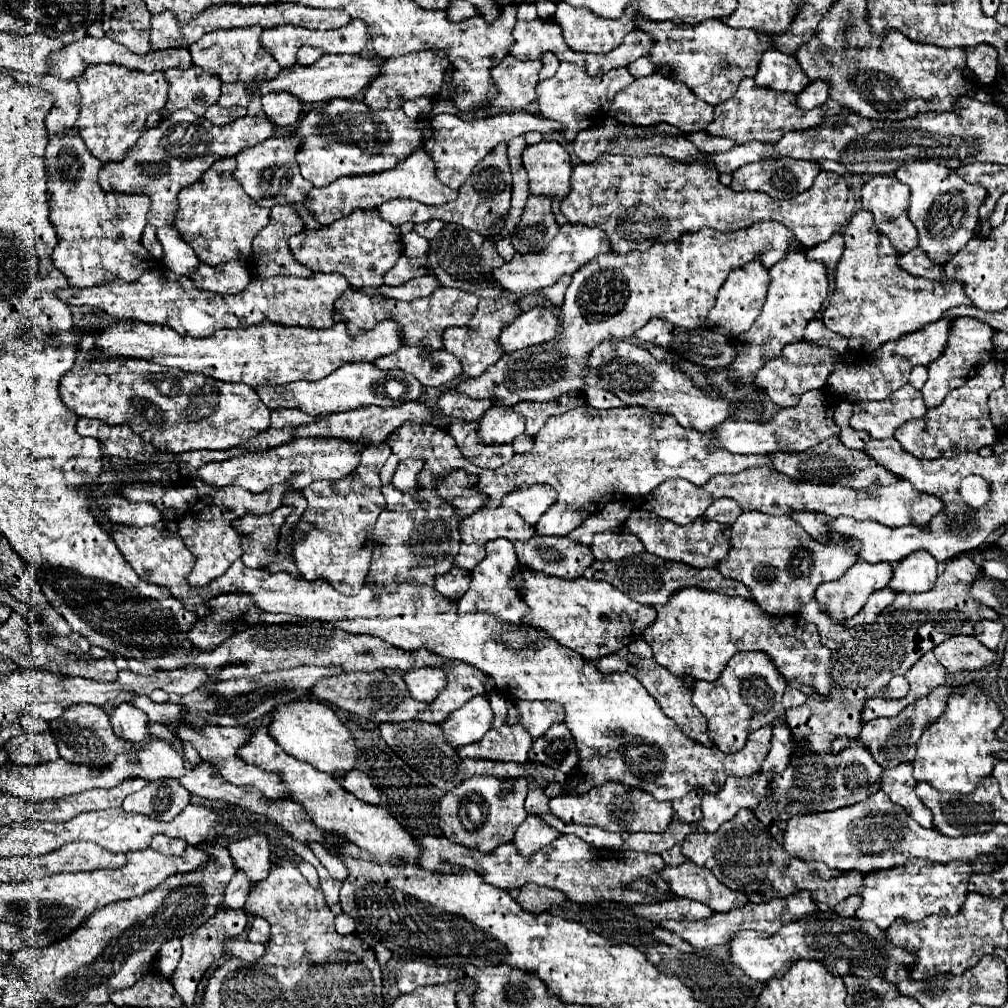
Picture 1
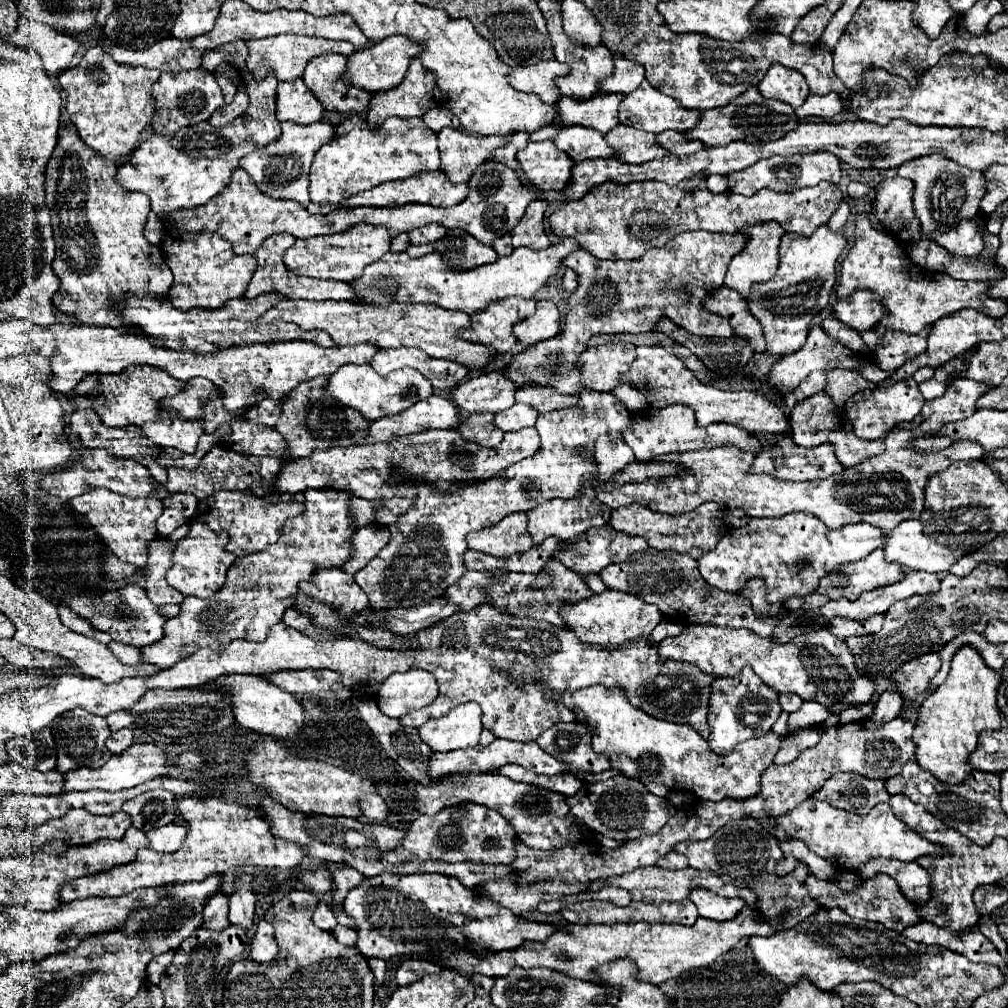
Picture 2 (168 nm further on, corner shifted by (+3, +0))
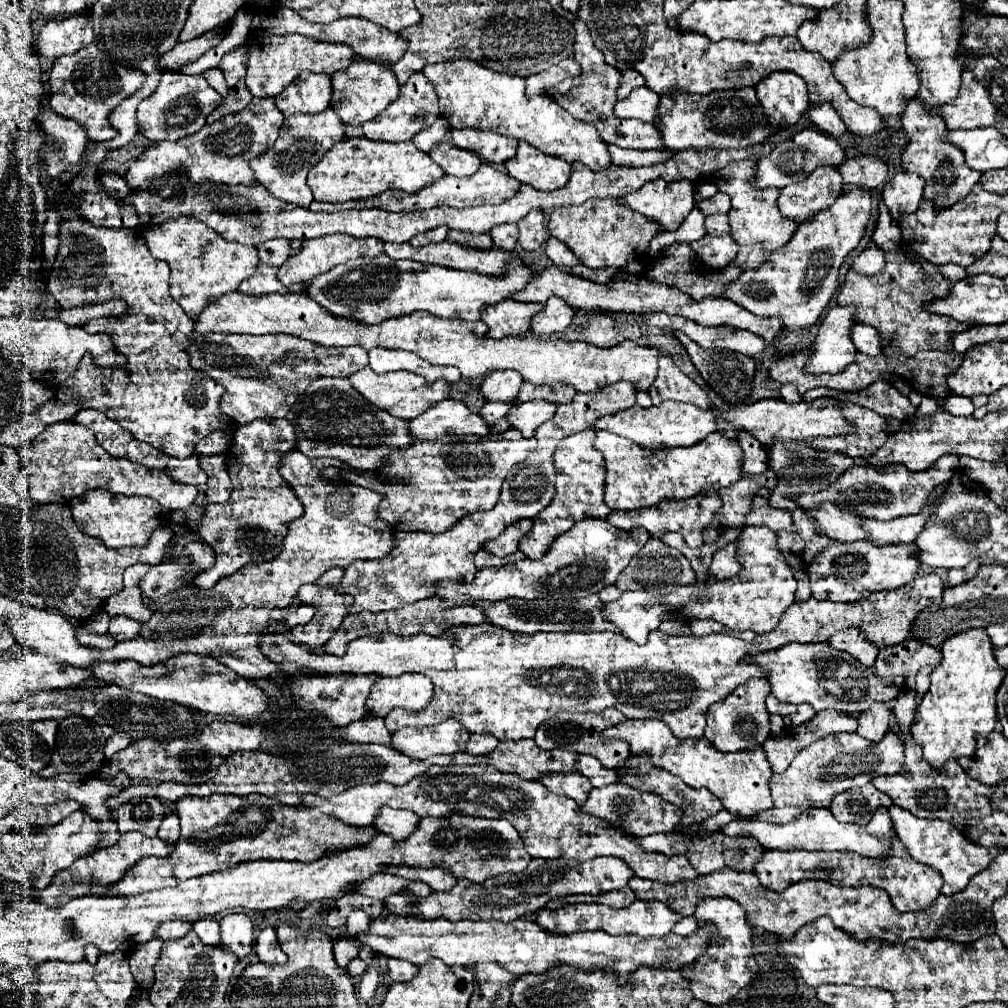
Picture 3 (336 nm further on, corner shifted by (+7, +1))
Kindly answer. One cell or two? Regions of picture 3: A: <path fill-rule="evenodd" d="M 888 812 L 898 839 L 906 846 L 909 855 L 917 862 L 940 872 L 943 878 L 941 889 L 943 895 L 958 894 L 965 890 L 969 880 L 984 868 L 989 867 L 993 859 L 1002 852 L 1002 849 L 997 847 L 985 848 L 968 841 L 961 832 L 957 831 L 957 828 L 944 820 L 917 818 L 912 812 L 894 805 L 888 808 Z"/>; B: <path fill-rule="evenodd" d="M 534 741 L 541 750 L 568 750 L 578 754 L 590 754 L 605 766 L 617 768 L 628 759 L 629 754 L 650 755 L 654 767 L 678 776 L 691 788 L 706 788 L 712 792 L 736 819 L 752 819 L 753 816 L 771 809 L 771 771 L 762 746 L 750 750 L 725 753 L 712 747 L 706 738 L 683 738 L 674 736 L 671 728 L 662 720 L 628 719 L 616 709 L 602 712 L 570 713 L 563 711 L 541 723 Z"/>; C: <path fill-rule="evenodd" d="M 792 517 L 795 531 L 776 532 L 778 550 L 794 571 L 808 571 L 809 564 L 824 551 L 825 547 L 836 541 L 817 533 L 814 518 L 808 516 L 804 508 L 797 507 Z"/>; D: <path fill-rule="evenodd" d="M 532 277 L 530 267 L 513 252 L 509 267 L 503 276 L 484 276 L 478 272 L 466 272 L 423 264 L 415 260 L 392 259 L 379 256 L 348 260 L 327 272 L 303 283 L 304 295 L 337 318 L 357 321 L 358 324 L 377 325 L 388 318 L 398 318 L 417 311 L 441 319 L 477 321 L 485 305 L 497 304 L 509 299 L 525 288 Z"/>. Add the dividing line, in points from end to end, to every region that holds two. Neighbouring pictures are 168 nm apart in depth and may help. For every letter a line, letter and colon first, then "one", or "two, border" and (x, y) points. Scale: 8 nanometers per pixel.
A: one
B: two, border (627, 719), (608, 727), (601, 735), (604, 738), (623, 739), (628, 744), (630, 752)
C: one
D: one

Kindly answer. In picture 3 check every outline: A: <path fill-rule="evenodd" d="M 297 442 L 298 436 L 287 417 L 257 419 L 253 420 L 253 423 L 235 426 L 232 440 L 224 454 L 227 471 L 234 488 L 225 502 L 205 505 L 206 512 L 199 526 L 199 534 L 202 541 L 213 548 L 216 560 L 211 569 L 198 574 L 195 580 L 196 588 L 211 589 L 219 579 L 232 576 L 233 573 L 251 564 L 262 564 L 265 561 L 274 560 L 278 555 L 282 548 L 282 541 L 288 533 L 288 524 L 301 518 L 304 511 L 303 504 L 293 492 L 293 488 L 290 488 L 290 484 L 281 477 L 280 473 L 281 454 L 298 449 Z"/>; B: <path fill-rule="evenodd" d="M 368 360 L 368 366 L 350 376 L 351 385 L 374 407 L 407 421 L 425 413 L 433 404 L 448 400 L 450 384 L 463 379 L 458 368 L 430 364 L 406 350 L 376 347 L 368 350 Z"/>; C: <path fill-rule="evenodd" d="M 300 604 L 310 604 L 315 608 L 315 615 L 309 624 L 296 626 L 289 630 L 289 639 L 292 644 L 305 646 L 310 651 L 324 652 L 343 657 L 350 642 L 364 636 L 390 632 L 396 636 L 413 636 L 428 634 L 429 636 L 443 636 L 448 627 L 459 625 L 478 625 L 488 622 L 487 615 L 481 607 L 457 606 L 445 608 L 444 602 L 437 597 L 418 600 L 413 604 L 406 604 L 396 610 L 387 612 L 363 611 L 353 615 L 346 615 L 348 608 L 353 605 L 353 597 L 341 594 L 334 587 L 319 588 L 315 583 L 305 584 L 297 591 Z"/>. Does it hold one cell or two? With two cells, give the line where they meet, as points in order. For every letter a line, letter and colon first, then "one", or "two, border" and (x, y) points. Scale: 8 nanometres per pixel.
A: one
B: two, border (368, 366), (376, 373), (405, 369), (414, 371), (428, 380), (443, 379), (449, 384)
C: two, border (346, 615), (333, 633), (321, 650)

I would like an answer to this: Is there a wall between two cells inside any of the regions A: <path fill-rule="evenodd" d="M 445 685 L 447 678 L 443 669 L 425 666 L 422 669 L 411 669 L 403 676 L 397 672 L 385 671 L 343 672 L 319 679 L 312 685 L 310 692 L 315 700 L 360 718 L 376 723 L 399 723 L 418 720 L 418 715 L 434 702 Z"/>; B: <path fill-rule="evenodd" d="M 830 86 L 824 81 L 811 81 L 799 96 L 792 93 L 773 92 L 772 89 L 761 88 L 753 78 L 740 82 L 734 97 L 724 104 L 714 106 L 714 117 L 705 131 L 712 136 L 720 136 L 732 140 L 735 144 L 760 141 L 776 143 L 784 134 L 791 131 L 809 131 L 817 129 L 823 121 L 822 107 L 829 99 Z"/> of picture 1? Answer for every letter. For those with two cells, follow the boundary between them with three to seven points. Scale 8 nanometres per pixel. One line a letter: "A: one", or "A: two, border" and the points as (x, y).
A: two, border (403, 676), (402, 680), (408, 695), (415, 700), (428, 704)
B: two, border (797, 96), (795, 104), (803, 110), (809, 111), (812, 108), (819, 108)

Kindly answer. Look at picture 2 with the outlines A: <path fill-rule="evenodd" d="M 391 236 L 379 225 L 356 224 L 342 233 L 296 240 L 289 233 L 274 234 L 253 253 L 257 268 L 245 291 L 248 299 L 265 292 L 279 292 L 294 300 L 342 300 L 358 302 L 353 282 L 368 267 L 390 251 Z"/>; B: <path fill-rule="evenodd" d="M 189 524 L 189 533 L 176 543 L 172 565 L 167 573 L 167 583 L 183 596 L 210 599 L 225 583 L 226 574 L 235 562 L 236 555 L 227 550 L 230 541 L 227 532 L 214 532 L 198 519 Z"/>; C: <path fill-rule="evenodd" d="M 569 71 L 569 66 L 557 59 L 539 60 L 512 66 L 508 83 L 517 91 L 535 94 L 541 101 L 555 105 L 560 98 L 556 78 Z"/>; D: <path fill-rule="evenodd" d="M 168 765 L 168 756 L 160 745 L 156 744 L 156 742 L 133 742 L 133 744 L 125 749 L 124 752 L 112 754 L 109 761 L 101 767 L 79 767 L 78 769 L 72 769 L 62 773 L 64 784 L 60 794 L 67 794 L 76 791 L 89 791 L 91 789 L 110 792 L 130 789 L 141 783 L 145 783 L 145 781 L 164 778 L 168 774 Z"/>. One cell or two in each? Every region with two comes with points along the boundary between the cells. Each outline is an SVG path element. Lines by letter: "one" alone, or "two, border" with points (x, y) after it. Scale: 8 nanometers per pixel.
A: two, border (295, 239), (282, 256), (285, 266), (292, 272), (297, 275), (342, 280), (352, 284)
B: one
C: one
D: one

